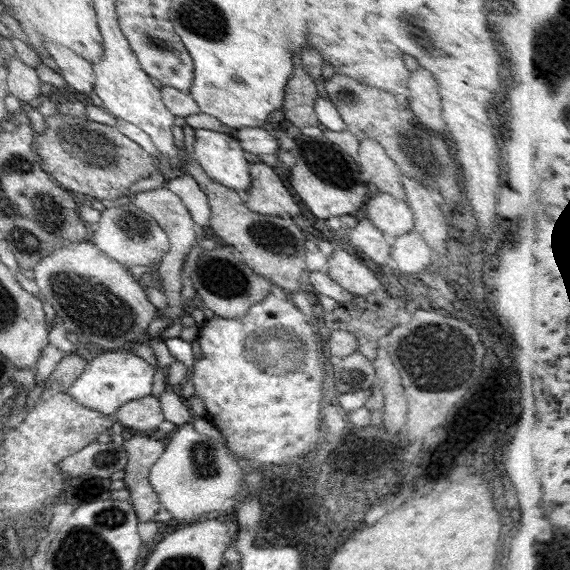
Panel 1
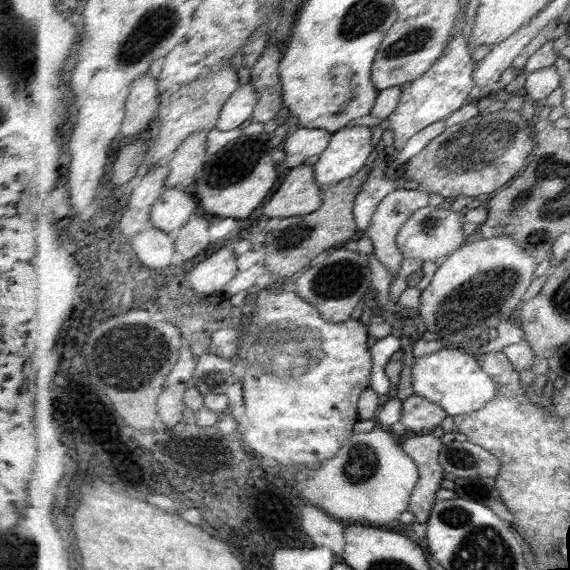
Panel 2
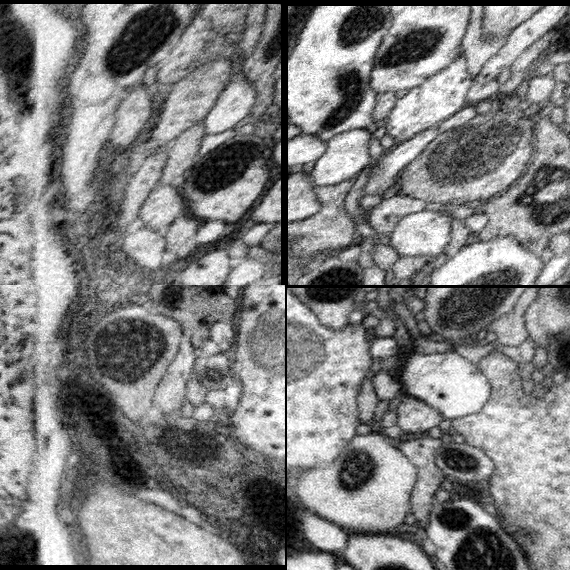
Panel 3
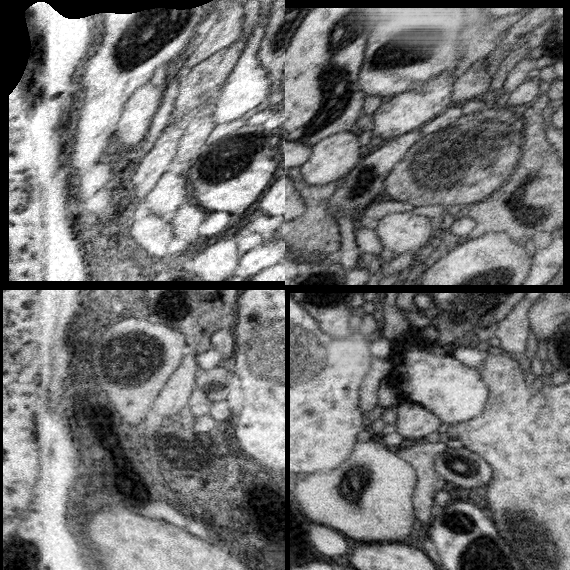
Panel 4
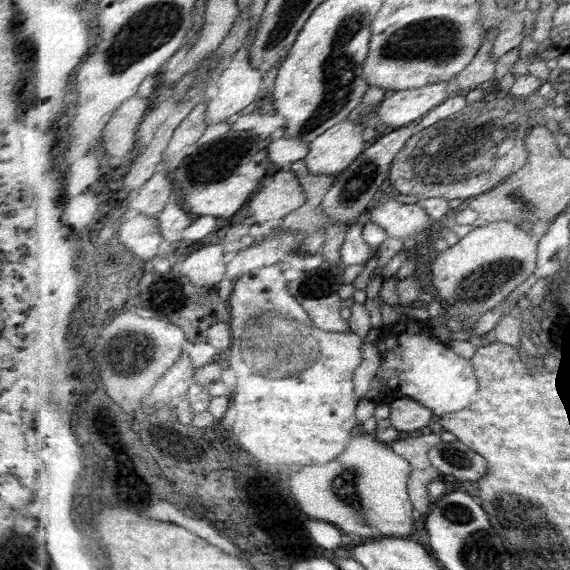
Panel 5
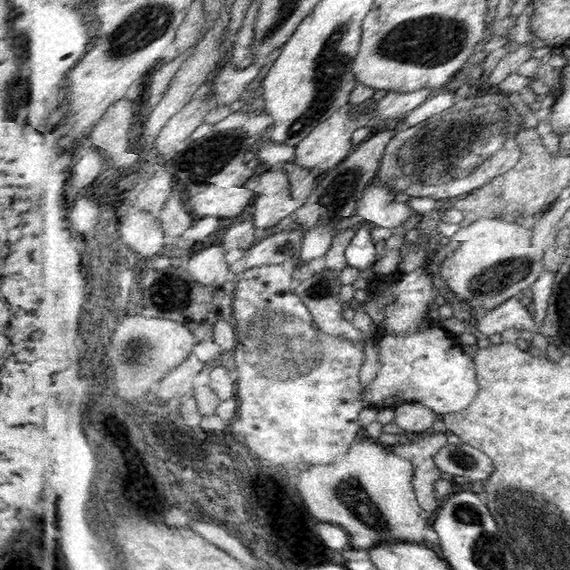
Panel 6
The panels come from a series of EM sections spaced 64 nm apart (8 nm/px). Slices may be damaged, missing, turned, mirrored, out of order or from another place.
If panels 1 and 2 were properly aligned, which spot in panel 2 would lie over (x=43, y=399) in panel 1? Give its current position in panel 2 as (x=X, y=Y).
(x=526, y=399)

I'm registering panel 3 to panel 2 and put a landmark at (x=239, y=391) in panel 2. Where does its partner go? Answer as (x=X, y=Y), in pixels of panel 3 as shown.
(x=239, y=385)

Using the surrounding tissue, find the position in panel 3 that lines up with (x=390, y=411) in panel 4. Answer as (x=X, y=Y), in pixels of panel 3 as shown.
(x=388, y=405)

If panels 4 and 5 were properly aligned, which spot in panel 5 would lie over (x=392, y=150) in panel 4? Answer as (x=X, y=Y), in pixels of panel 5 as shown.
(x=399, y=142)

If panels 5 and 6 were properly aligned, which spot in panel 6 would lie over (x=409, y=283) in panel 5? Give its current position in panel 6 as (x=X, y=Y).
(x=416, y=284)

